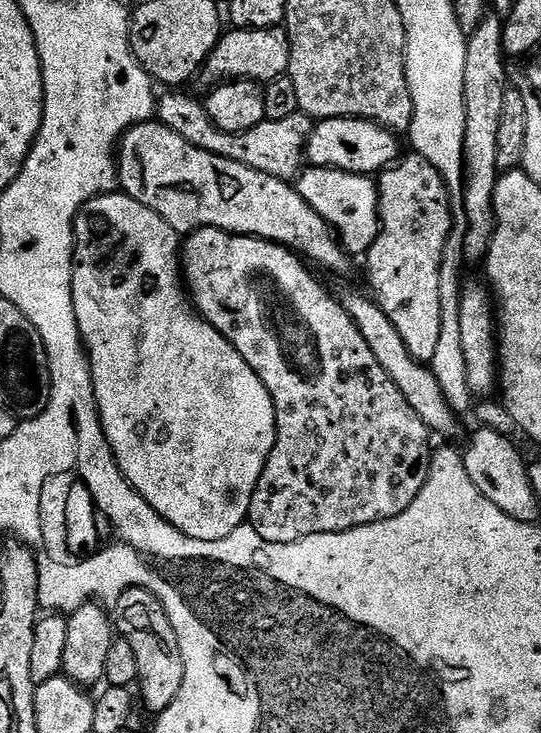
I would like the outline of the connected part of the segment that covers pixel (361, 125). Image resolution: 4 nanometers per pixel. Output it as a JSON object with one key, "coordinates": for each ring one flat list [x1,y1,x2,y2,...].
{"coordinates":[[359,116,350,118,330,118,319,121,313,127,308,139,306,160,314,168,337,168,354,174,372,176,395,165,401,159,397,133,384,128,372,120,362,120]]}

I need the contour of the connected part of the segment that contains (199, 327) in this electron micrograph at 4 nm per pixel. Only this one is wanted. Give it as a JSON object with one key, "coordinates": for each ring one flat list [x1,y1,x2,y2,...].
{"coordinates":[[126,194,94,197,76,216,76,248,72,251,72,297,80,336,84,340,88,361,92,364,92,381,100,424,104,428,109,446,112,447,120,473,162,519,170,522,170,526,182,530,182,534,198,538,202,542,218,542,218,538,234,534,234,530,238,530,247,521,258,478,262,478,262,470,276,441,276,411,258,374,250,370,250,366,244,361,242,354,234,350,232,343,196,311,182,283,181,237,157,212]]}

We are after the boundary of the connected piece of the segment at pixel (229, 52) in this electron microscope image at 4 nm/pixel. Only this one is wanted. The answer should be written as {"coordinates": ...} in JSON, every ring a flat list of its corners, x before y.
{"coordinates":[[283,27,268,30,237,28,221,35,216,48,205,61,202,80,208,86,223,84,230,80,254,80,267,82,287,73,290,66,290,38]]}

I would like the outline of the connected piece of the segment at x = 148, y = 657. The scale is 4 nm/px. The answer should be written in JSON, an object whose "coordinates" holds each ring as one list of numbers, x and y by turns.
{"coordinates":[[128,588,114,602,114,628,117,633,134,649,138,662,138,700,152,711,159,714,178,698,178,690,182,690,184,663,182,650,178,650,178,634,174,634,174,626,170,626,170,618,158,602,154,594,145,588]]}

